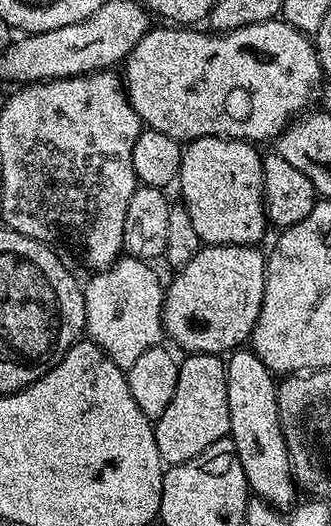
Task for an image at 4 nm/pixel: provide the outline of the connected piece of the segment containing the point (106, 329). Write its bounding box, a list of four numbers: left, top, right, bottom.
[82,256,164,370]

